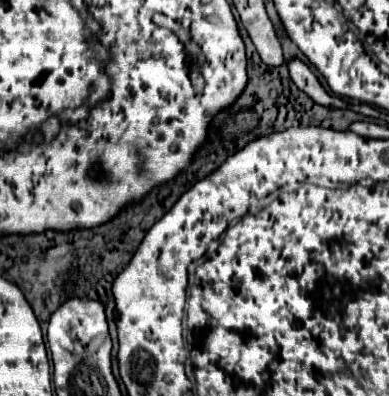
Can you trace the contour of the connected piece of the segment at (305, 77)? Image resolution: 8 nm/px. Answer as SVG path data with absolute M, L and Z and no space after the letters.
M291 58L287 62L287 68L289 68L289 74L291 74L291 80L297 84L299 90L303 90L305 94L309 94L315 102L323 104L323 106L335 106L335 108L345 108L345 100L339 98L339 96L333 96L329 94L317 80L317 76L311 72L311 68L299 60L299 58Z

